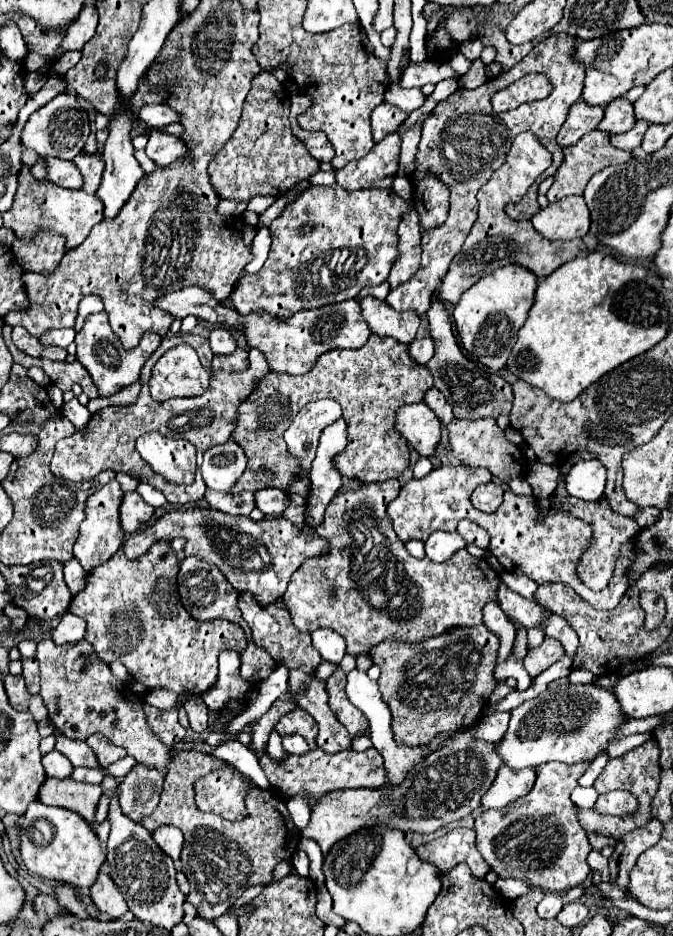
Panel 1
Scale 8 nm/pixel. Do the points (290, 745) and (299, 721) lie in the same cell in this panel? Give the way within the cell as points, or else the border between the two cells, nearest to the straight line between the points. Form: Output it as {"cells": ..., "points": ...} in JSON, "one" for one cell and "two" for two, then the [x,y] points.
{"cells":"two","points":[[283,738],[292,735],[301,735],[308,742],[308,745],[311,745],[312,749]]}

